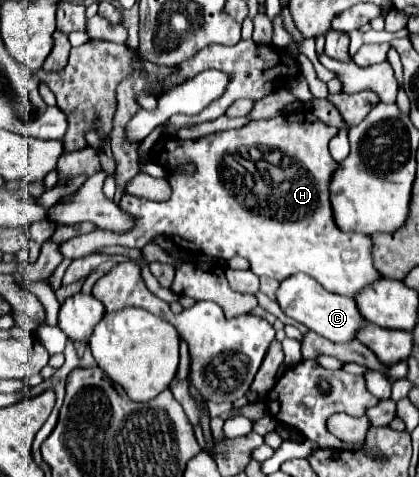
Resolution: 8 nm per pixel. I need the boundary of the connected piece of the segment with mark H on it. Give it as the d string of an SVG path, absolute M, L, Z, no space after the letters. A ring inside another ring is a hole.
M293 112L293 114L281 114L281 116L275 116L275 118L267 118L267 120L251 120L249 124L241 126L241 128L235 128L235 130L225 130L225 132L215 132L215 134L209 134L209 136L203 136L199 140L177 140L177 158L179 158L179 178L173 178L171 180L171 186L173 186L173 194L169 200L165 202L153 202L153 200L145 200L145 198L137 198L133 194L123 194L121 198L121 208L131 212L133 216L139 216L139 224L135 224L135 228L131 232L127 232L125 236L117 236L115 232L103 232L103 230L93 230L89 234L83 234L83 236L77 236L77 238L71 238L67 240L65 244L61 244L61 254L65 258L83 258L83 256L89 256L105 246L127 246L127 248L143 248L151 238L155 236L167 236L175 242L175 246L179 250L185 250L185 252L193 252L193 254L207 254L207 256L213 256L213 258L233 258L233 256L241 256L241 258L247 258L251 262L251 270L257 274L257 276L267 276L267 278L275 278L275 280L287 280L291 276L295 276L297 272L305 272L307 276L315 278L325 290L329 292L335 292L335 294L341 294L341 296L349 296L349 298L355 298L365 286L373 284L375 280L381 278L379 270L375 268L373 264L373 240L369 236L363 236L363 234L349 234L349 232L341 232L337 226L335 226L335 220L333 220L333 208L331 208L331 200L329 200L329 184L331 184L331 178L337 170L337 162L331 158L329 154L329 140L337 134L337 128L333 126L327 126L325 122L321 122L317 116L313 116L311 112ZM183 162L193 162L197 172L193 176L185 176L181 174L181 164Z

